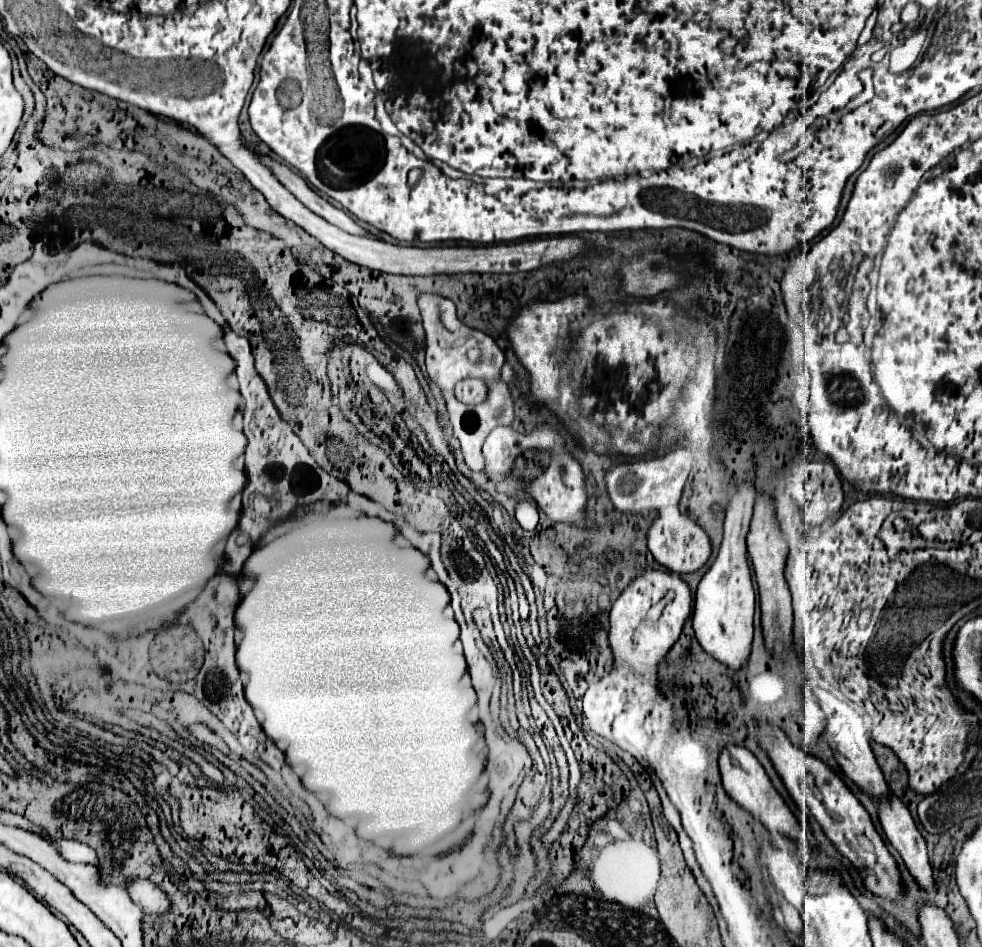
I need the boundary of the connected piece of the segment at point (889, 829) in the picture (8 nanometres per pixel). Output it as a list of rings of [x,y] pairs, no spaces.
[[[891,796],[887,802],[881,802],[881,800],[873,800],[873,802],[879,808],[879,820],[887,834],[887,840],[901,854],[919,890],[935,890],[937,884],[927,858],[925,838],[917,830],[907,806],[897,796]]]

